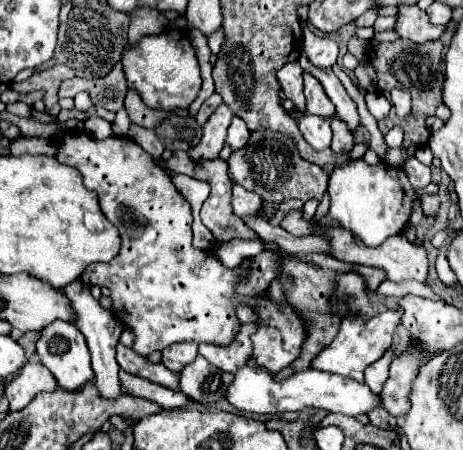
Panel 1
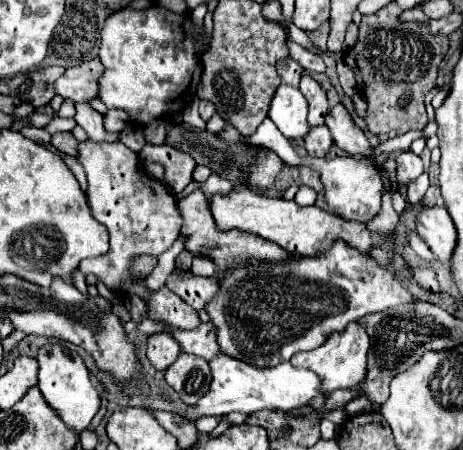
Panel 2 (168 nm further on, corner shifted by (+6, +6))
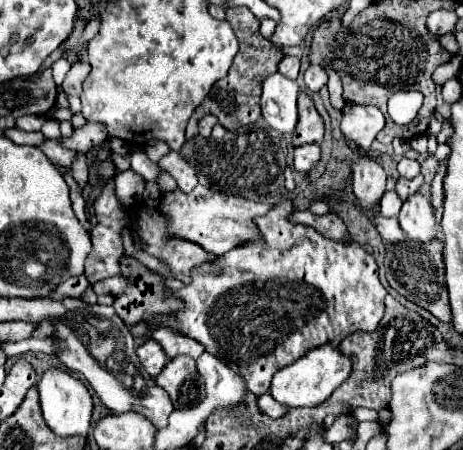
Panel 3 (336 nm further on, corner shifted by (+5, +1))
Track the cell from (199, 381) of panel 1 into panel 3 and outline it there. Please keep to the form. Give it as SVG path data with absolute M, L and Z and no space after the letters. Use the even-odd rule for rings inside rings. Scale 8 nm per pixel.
M187 355L169 359L163 371L155 377L155 383L169 393L175 409L191 409L205 399L205 381L197 375L195 361Z

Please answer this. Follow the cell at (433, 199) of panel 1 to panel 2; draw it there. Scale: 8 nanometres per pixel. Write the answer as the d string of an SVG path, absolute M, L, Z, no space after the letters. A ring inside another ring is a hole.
M424 172L420 178L416 178L416 182L410 182L408 184L408 202L410 204L420 204L426 190L428 190L430 182L428 182L428 174Z

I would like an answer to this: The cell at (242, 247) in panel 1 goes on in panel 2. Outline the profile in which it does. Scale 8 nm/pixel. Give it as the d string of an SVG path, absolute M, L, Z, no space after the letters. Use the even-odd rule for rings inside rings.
M196 256L192 260L192 274L194 276L214 276L216 274L216 262L212 262L212 258Z

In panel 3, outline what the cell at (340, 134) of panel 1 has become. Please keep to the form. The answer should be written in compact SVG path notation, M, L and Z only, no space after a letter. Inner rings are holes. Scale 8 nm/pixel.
M315 143L295 147L295 153L293 153L293 169L307 173L307 171L311 171L317 165L319 157L321 157L321 149Z

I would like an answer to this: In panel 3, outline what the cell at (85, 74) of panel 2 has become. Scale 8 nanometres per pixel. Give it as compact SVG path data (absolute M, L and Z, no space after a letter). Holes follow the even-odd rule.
M77 61L71 65L69 73L65 75L65 81L63 81L63 91L67 95L81 95L81 85L85 81L85 77L89 75L89 63L87 61Z

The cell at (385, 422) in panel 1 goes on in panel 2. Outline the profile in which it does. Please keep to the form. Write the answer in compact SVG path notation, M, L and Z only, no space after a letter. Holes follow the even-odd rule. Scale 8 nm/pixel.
M352 322L350 326L346 326L346 330L334 332L320 348L294 354L290 364L308 368L308 370L320 374L320 378L324 378L324 382L326 382L324 392L332 392L336 388L354 388L366 376L366 352L368 352L368 348L370 348L370 336L368 336L366 328L360 322Z

